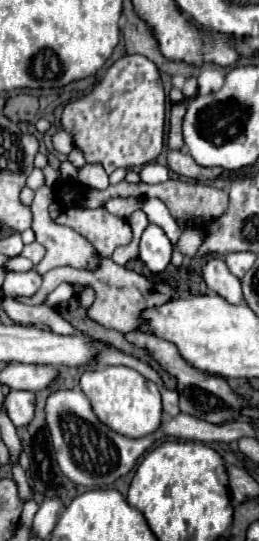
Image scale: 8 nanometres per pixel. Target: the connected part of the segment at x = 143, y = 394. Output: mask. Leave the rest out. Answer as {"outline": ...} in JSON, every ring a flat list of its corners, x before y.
{"outline":[[96,367,84,371,80,377,80,387,92,403,96,417,112,431,124,437,144,437,154,433,162,421,162,399,160,389,154,381,142,377,130,367]]}

